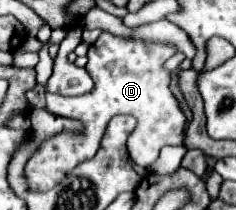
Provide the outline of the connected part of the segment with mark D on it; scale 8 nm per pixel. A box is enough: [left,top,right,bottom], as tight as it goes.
[24,32,186,191]

